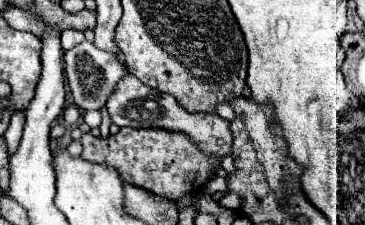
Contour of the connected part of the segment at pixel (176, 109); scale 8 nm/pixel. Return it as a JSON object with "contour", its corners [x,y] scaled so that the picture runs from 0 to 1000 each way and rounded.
{"contour":[[[348,333],[326,360],[321,396],[293,449],[293,493],[304,511],[304,538],[326,564],[364,564],[364,573],[452,573],[468,591],[507,591],[545,671],[556,671],[573,698],[611,707],[633,680],[633,573],[627,547],[584,502],[512,502],[474,422],[441,413],[430,396],[414,396],[392,378],[375,342]]]}

